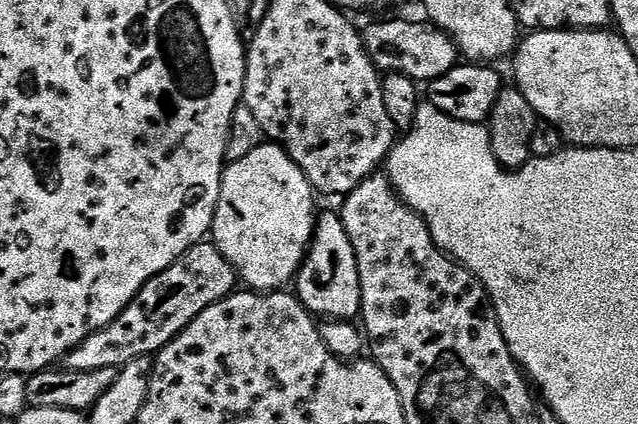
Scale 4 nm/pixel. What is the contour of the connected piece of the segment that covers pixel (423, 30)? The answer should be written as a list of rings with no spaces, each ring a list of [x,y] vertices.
[[[384,20],[363,29],[364,48],[382,74],[400,72],[417,82],[431,82],[457,67],[461,59],[456,42],[448,33],[431,22],[411,24],[408,20]]]

